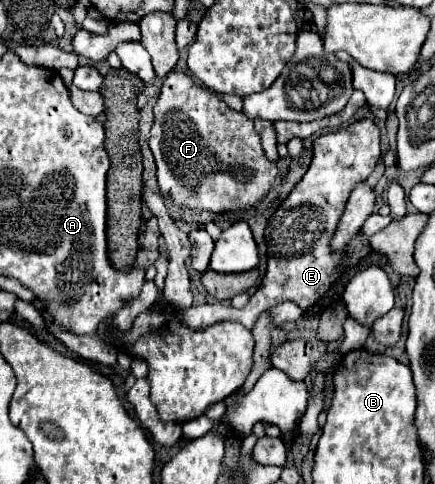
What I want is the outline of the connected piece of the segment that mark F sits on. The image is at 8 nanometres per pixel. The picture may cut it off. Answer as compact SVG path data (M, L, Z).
M165 76L155 102L155 122L149 146L157 164L161 194L177 206L211 212L235 212L259 202L279 174L261 148L261 136L243 112L235 112L211 90L195 84L191 76Z

